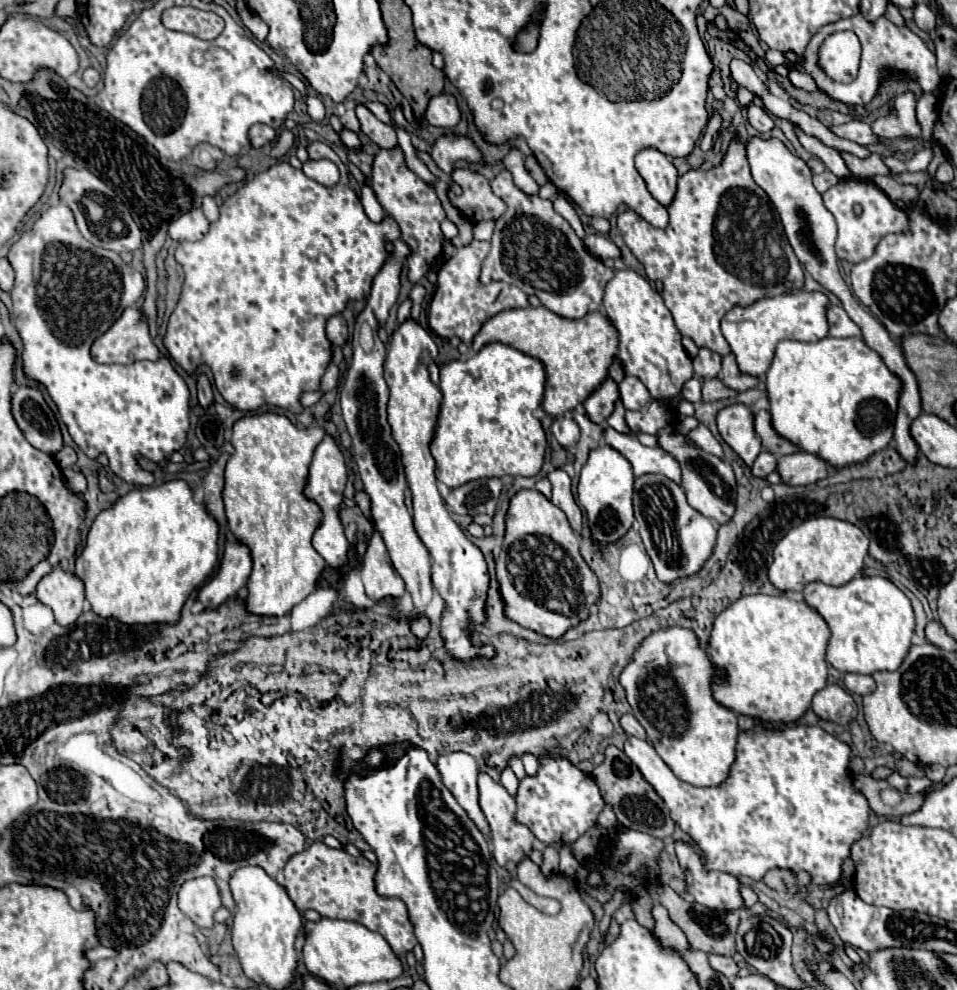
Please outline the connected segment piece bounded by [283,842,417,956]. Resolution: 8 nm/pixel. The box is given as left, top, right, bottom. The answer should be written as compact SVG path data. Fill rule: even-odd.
M313 842L307 850L289 858L289 862L285 864L283 886L299 912L313 908L327 918L341 918L363 924L365 928L379 932L397 956L407 954L415 948L417 940L413 934L413 926L407 918L405 904L395 898L377 896L377 892L373 890L375 870L377 866L363 856L355 858L345 850L331 848L323 842Z

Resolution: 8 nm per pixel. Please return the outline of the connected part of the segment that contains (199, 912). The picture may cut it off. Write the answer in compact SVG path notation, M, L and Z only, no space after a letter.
M213 878L187 880L179 890L179 908L199 928L213 928L213 912L221 908L221 898Z

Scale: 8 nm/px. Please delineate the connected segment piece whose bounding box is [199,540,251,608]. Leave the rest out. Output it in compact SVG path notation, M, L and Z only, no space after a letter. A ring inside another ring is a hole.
M227 540L219 572L201 586L199 600L205 604L205 608L217 608L227 598L237 596L237 592L247 584L249 574L251 550L239 540Z

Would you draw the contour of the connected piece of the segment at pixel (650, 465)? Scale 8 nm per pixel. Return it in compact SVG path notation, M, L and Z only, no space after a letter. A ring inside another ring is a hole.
M605 428L603 432L605 444L621 452L633 466L635 476L643 474L665 474L667 478L679 482L681 480L681 468L673 456L669 456L665 450L657 448L647 448L643 446L637 438L631 438L627 434L621 434L613 428Z

